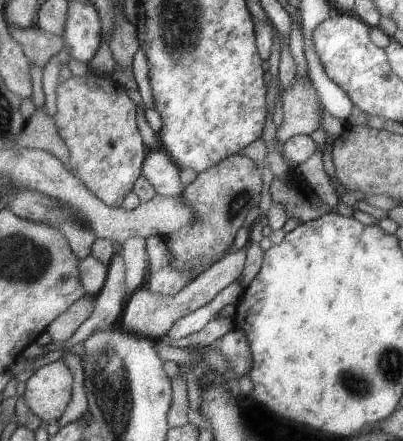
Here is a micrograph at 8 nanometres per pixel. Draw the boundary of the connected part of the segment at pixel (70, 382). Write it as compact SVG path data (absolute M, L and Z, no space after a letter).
M58 359L35 371L25 382L23 398L45 423L53 423L65 414L74 393L74 371Z

